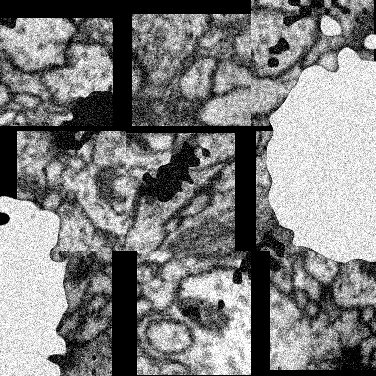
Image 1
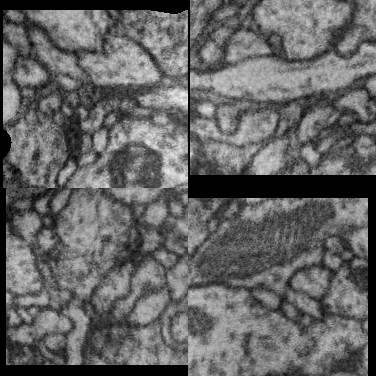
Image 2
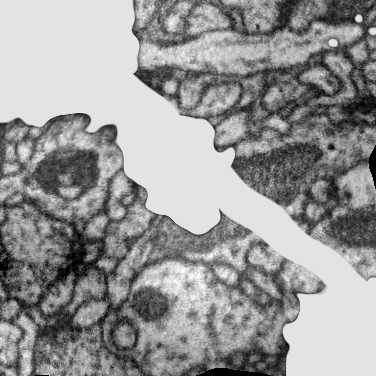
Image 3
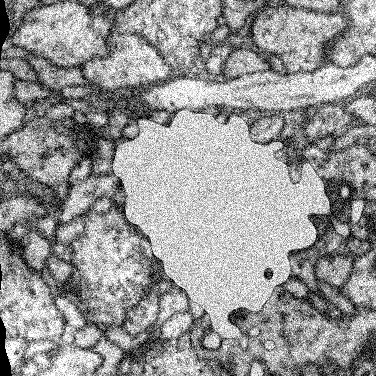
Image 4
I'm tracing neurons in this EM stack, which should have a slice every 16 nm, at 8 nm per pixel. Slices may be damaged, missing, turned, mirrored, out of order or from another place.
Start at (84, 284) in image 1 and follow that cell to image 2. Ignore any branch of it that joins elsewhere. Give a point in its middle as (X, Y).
(116, 286)

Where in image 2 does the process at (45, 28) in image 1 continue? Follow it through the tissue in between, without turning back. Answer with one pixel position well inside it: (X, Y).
(70, 17)

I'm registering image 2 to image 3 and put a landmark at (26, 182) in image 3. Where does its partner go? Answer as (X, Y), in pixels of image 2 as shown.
(98, 174)

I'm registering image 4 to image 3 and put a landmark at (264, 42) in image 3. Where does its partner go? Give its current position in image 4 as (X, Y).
(308, 79)

